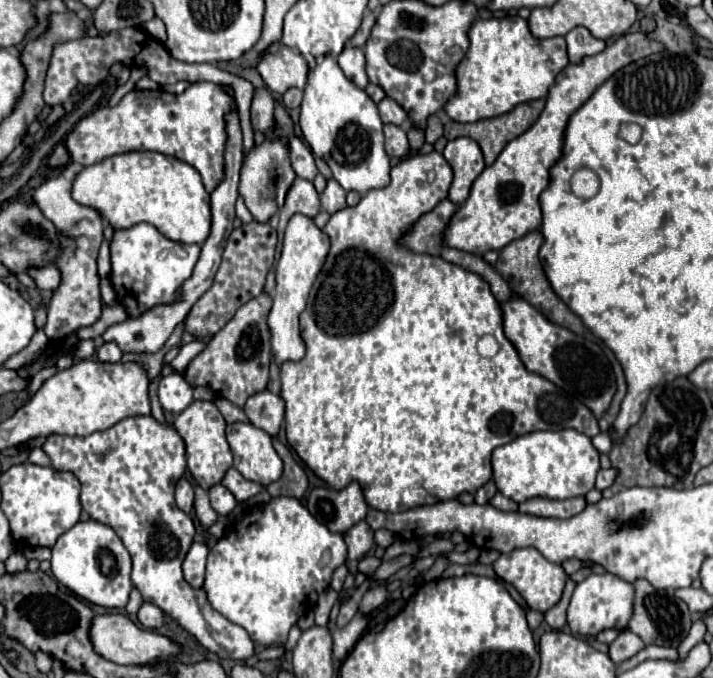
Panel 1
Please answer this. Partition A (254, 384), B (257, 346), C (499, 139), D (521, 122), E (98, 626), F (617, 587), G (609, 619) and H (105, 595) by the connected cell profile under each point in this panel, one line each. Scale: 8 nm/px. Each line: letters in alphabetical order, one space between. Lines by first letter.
A B
C D
E
F G
H

